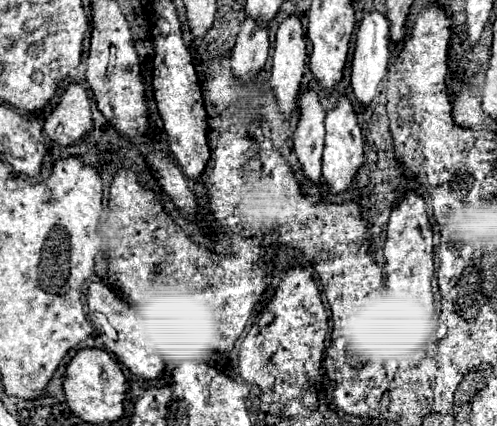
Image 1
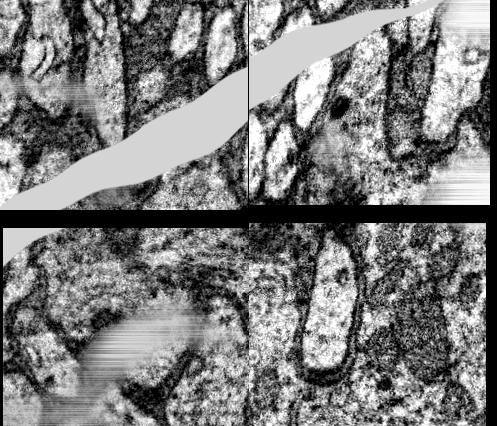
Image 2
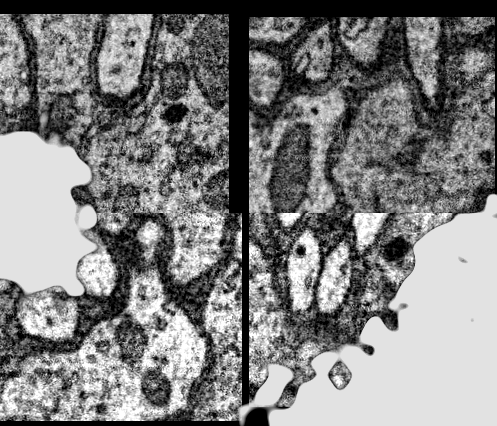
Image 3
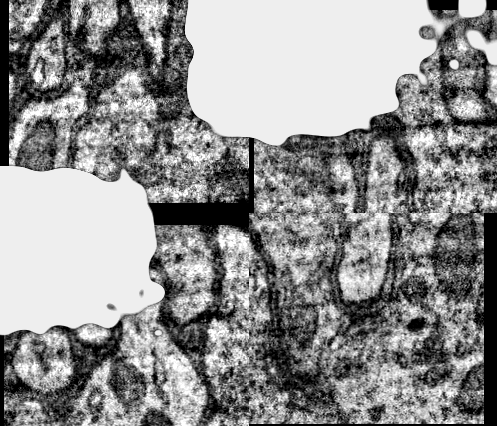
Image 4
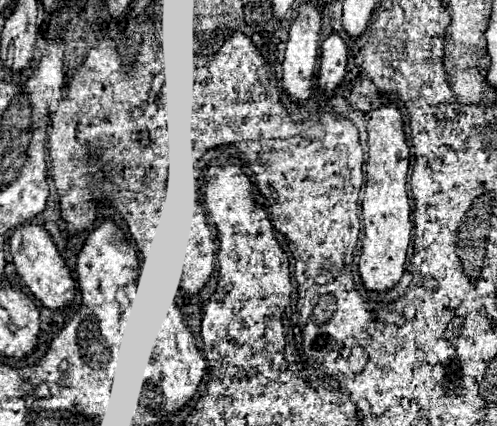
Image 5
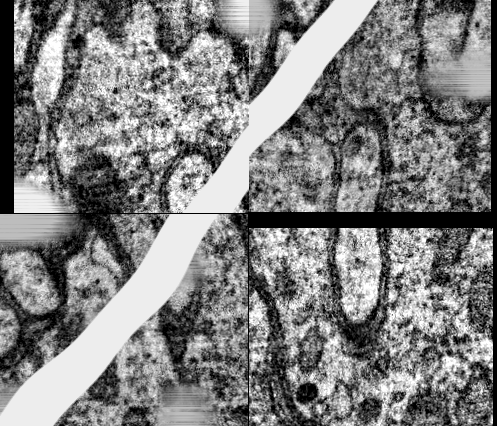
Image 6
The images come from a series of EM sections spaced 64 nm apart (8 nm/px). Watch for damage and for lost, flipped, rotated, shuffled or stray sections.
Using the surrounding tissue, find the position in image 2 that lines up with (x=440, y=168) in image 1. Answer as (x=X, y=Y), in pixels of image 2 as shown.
(x=368, y=227)

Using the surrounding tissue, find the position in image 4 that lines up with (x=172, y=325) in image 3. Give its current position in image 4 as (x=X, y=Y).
(x=172, y=374)

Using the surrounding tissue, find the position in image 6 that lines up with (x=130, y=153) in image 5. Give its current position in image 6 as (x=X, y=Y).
(x=130, y=171)

